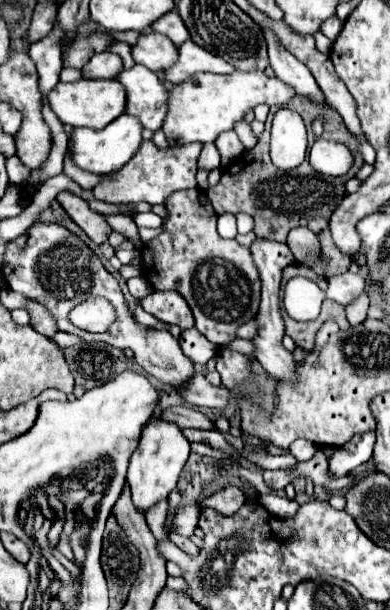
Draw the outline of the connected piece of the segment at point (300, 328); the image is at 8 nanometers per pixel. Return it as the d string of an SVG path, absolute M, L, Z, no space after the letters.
M324 300L322 312L320 312L320 316L318 316L314 322L296 322L296 320L292 320L290 316L284 316L284 322L286 322L286 334L294 340L296 346L300 346L300 348L306 350L306 352L312 350L316 330L318 330L328 318L334 316L334 308L332 308L330 302L332 302L332 300Z

